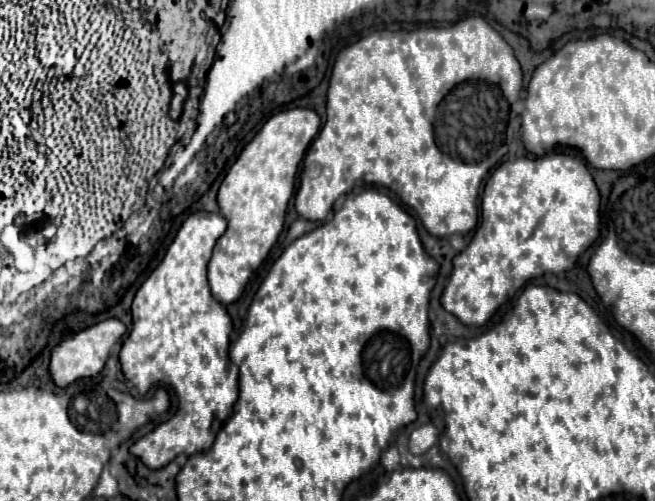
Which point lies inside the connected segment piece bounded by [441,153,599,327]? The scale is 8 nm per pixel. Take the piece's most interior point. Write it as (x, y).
(538, 214)

